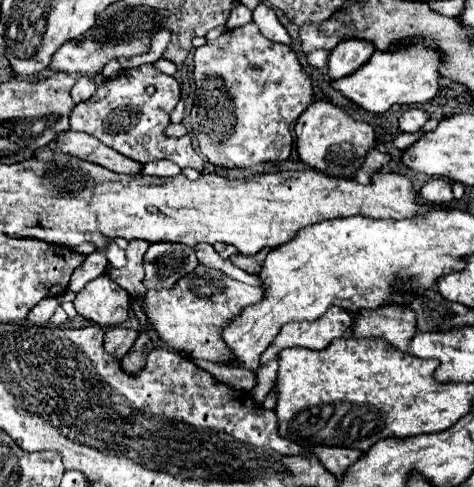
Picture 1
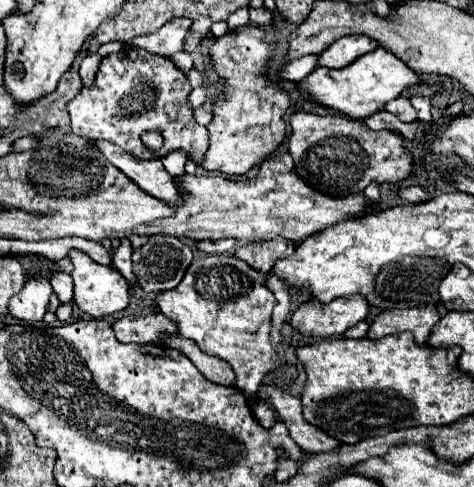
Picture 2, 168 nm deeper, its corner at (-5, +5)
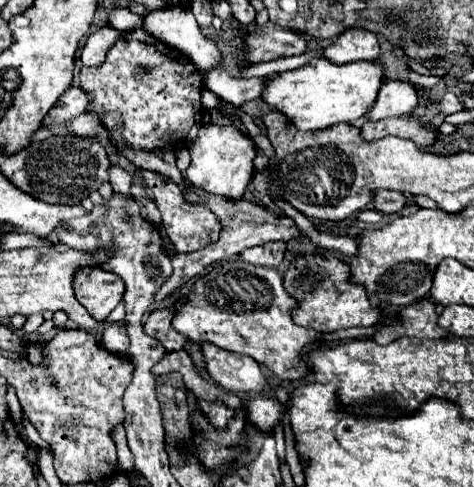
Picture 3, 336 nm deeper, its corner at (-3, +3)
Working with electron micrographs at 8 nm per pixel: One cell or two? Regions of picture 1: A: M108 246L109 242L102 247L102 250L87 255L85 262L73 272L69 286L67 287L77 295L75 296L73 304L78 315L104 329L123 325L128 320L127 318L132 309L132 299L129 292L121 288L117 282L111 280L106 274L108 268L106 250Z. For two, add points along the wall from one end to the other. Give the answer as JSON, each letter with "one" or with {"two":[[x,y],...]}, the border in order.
{"A":{"two":[[105,273],[91,279],[76,293]]}}

